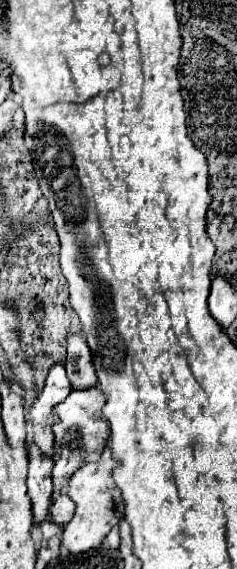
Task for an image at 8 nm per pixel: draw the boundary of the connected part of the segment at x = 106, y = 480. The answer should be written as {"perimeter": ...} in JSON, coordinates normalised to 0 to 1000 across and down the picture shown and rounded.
{"perimeter":[[[447,782],[447,789],[430,793],[430,800],[405,814],[354,814],[304,835],[287,866],[321,884],[321,902],[312,902],[295,923],[278,923],[270,944],[262,944],[262,961],[287,965],[295,972],[354,972],[363,965],[422,961],[422,954],[447,947],[464,930],[515,912],[523,877],[473,842],[473,828],[489,821],[498,821],[498,810],[473,803],[464,782]]]}

